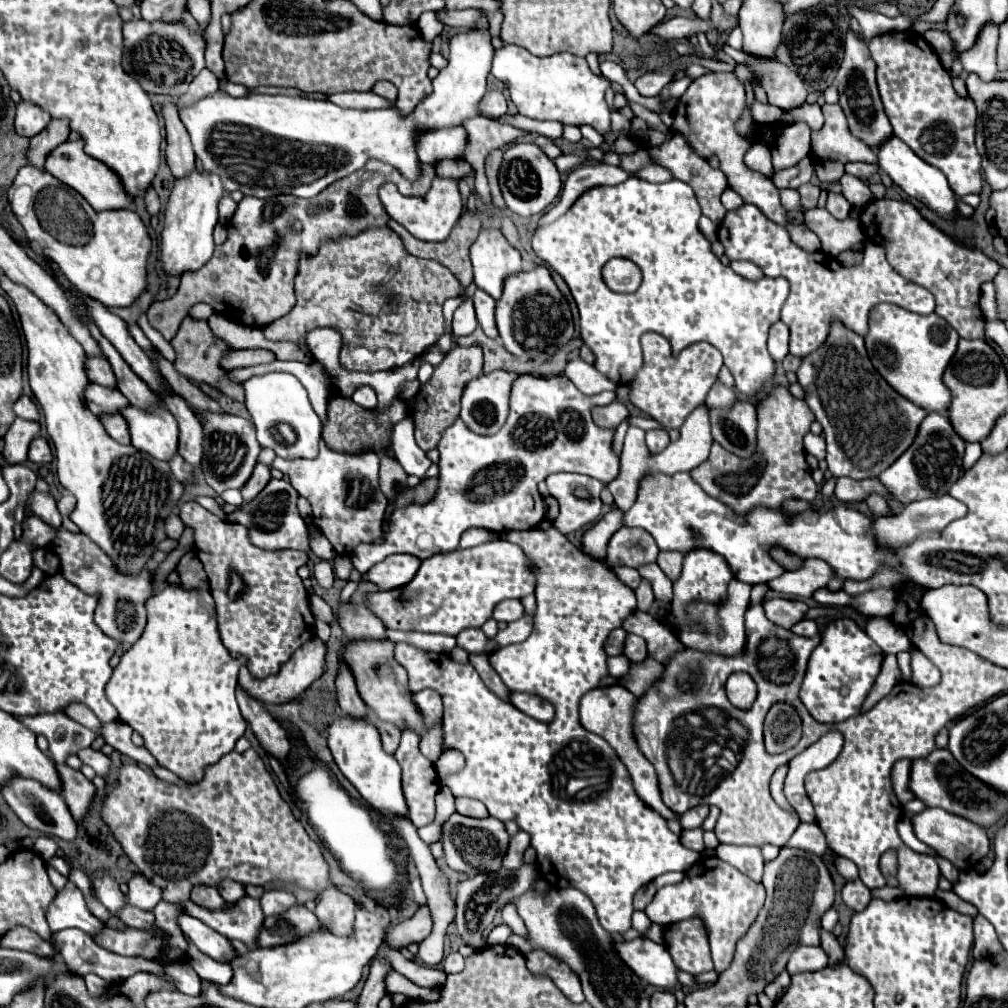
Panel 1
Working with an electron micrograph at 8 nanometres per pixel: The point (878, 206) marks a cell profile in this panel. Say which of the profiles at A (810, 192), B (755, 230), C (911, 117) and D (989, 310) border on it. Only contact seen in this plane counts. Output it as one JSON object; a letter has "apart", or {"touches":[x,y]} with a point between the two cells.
{"A":"apart","B":{"touches":[914,282]},"C":"apart","D":{"touches":[979,298]}}

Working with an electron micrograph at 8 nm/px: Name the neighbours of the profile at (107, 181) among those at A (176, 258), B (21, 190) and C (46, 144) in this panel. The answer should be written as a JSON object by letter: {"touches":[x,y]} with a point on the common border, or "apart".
{"A":"apart","B":{"touches":[81,194]},"C":{"touches":[51,151]}}

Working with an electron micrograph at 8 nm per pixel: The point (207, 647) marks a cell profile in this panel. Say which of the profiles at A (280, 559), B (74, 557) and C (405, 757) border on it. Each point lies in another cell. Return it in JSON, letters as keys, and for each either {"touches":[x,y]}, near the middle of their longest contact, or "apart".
{"A":{"touches":[217,628]},"B":{"touches":[146,619]},"C":"apart"}

